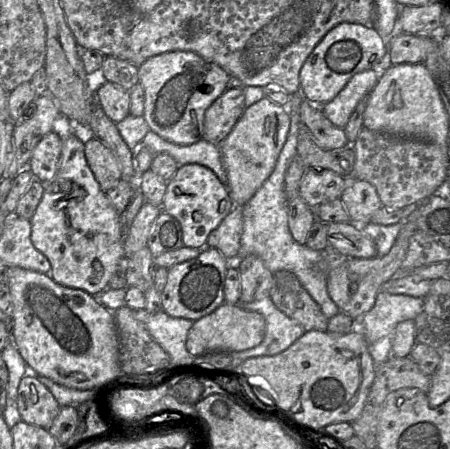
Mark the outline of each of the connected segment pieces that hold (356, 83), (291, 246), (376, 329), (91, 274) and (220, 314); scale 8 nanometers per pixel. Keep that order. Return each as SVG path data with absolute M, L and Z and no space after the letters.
M375 71L356 73L330 102L321 107L324 115L337 127L344 128L357 104L368 96L378 82Z
M301 93L291 95L287 111L290 117L290 128L287 140L279 154L275 168L256 193L242 206L243 231L240 239L239 258L256 255L272 273L288 270L296 275L299 282L313 300L319 305L327 319L340 312L339 308L329 297L326 276L317 268L322 252L299 244L291 235L288 227L288 199L284 191L286 170L297 154L298 133L303 126L300 105L304 97Z
M379 291L372 309L353 320L352 331L364 336L376 366L391 356L396 325L415 320L423 308L423 298Z
M75 135L63 139L57 173L51 181L44 184L44 189L43 197L30 219L33 246L49 260L50 276L57 284L99 296L108 288L110 279L124 263L123 227L121 215L110 203L87 163L85 143Z
M224 302L212 313L193 322L187 339L186 349L191 355L201 355L209 351L239 352L258 346L265 336L266 323L264 317L244 309L240 304Z

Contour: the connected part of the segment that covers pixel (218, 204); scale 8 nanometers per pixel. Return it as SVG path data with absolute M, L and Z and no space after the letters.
M196 163L178 167L167 182L162 202L162 211L173 216L181 225L183 246L200 249L207 247L210 232L219 226L234 207L227 186L221 183L212 170Z

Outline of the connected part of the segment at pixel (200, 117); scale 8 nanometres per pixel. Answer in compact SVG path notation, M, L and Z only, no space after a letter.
M170 51L150 57L138 66L138 73L145 93L143 117L150 130L179 145L203 139L205 112L227 90L230 75L191 51Z

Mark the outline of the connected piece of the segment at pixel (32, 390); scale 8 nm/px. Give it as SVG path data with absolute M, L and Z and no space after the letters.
M26 374L20 381L16 399L21 421L49 429L60 411L60 405L37 375Z

